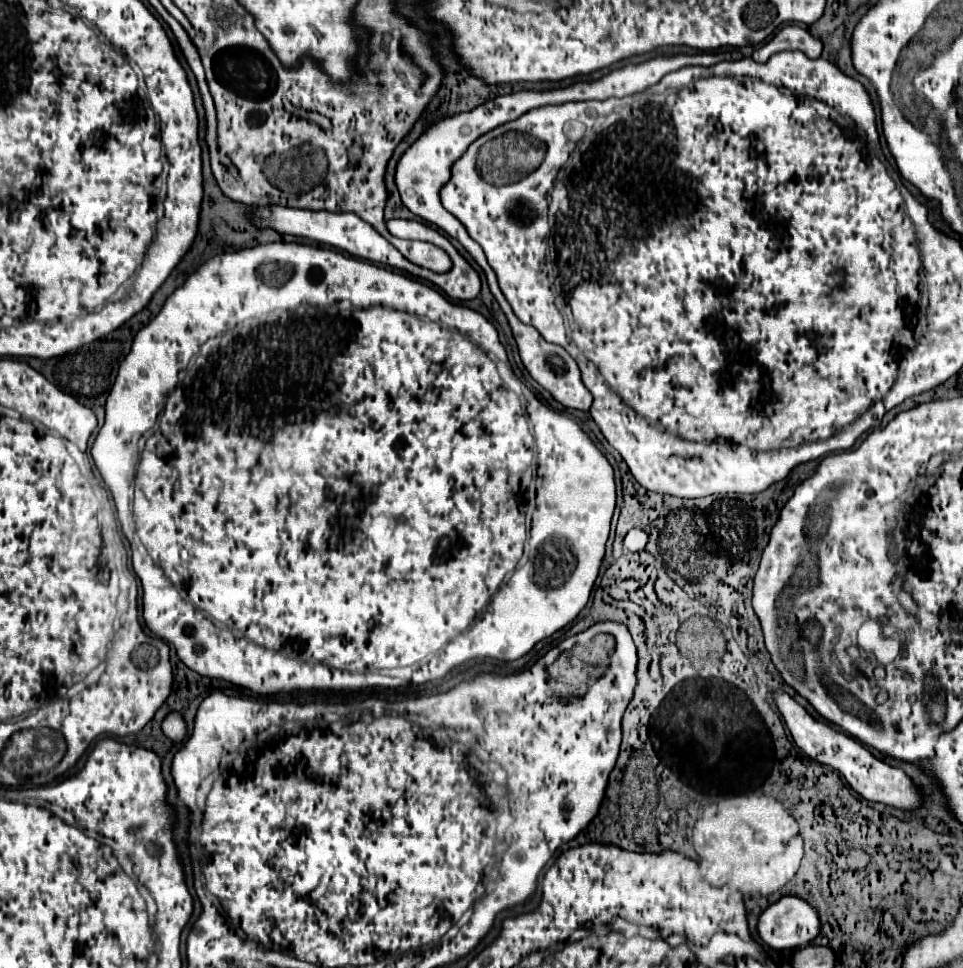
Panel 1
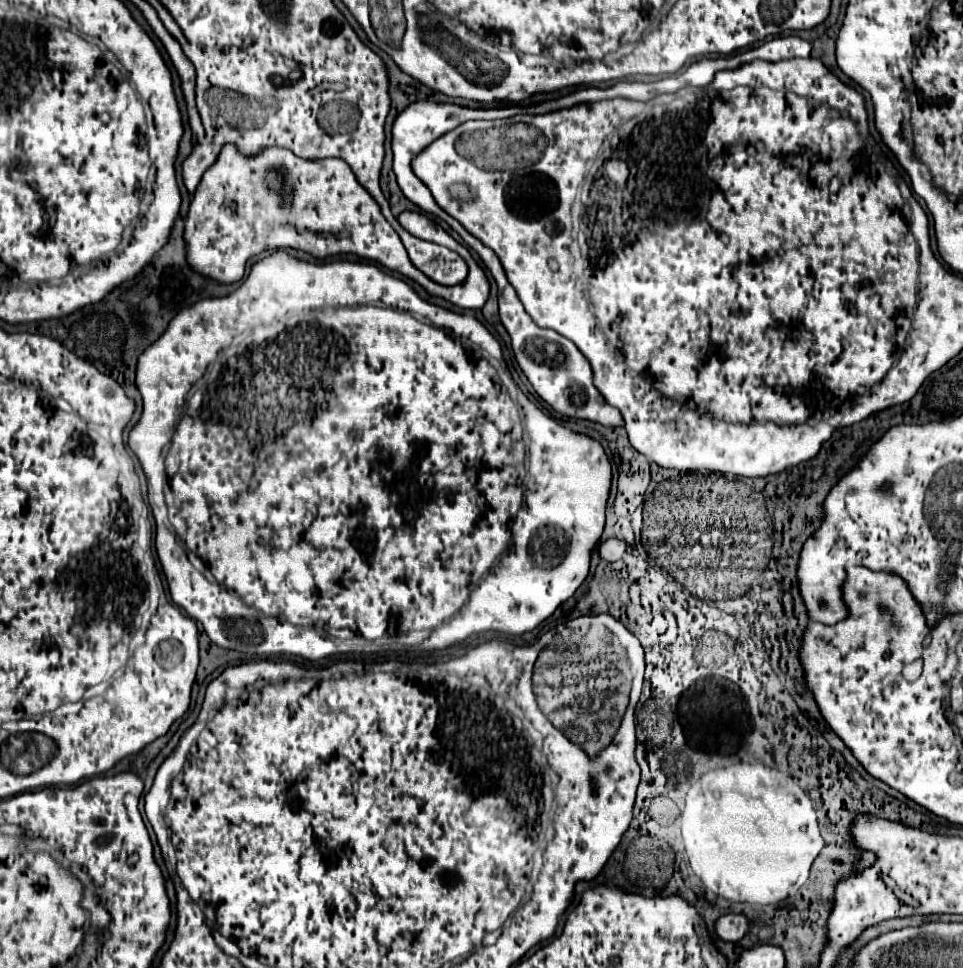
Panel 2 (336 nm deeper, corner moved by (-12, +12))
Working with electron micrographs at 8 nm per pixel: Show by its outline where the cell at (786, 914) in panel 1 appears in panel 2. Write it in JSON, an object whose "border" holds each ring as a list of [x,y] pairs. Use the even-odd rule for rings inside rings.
{"border":[[[728,913],[716,919],[714,923],[714,933],[720,941],[732,941],[732,943],[740,941],[746,931],[748,931],[748,919],[744,915]]]}

